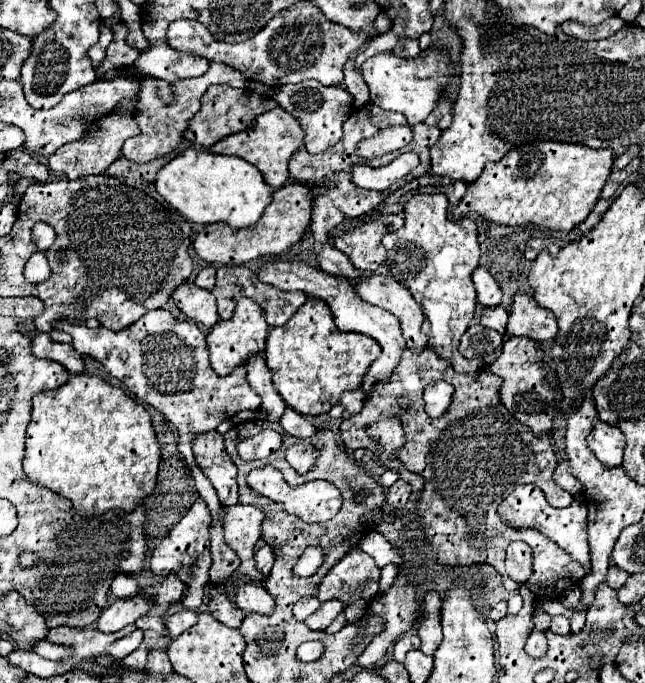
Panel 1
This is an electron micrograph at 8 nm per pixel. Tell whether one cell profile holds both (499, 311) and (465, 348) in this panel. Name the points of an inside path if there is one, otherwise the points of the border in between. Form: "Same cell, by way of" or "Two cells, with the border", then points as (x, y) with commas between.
Two cells, with the border (480, 323), (483, 326), (486, 326), (487, 328), (492, 328), (497, 332), (504, 333)

